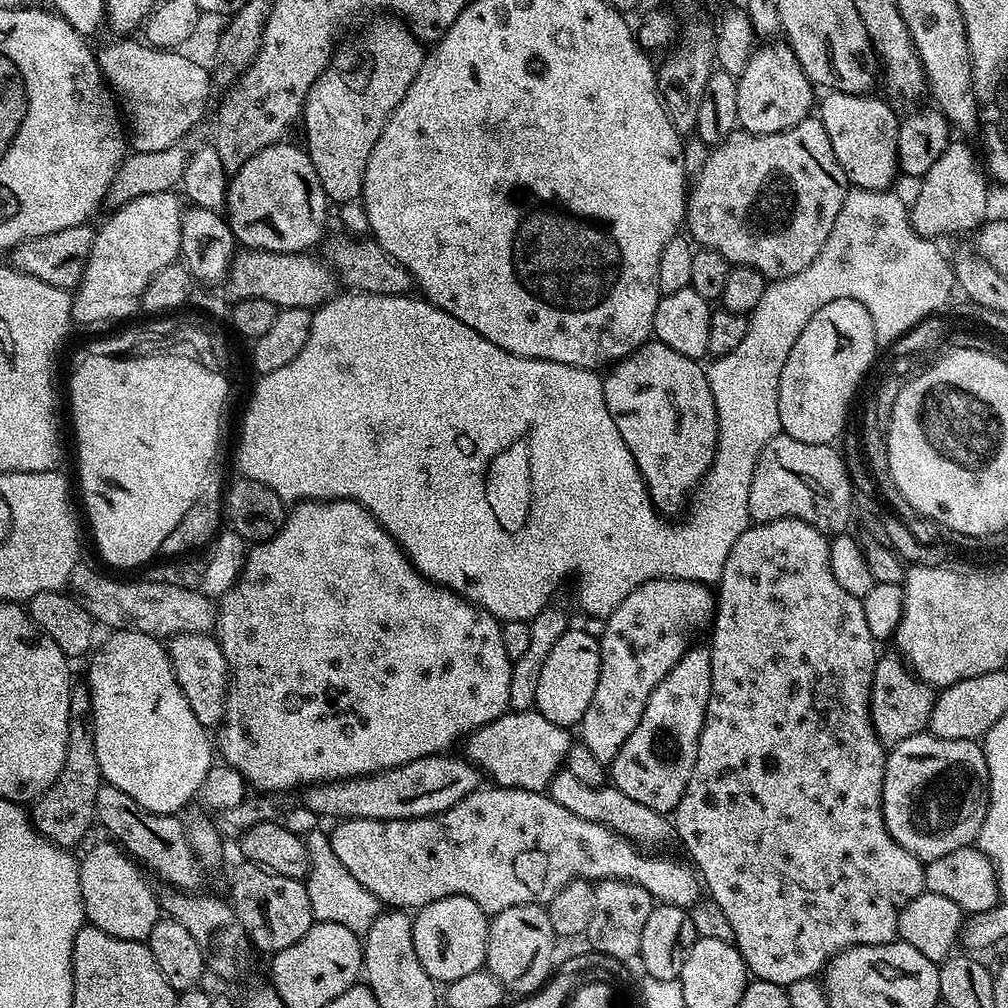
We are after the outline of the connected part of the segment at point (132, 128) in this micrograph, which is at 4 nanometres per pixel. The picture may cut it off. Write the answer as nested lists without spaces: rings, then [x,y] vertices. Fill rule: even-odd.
[[[116,38],[113,44],[99,49],[100,70],[104,73],[108,87],[126,121],[130,133],[130,144],[137,152],[165,150],[181,143],[184,135],[204,116],[204,107],[208,104],[208,95],[214,92],[213,79],[209,69],[203,68],[196,60],[191,60],[180,50],[157,50],[136,38]]]

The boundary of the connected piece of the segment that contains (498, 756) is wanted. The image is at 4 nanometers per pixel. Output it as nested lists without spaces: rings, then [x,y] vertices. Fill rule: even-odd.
[[[509,710],[494,722],[471,732],[463,741],[462,752],[497,788],[544,792],[554,774],[565,767],[573,743],[574,736],[569,729],[550,722],[541,712]]]

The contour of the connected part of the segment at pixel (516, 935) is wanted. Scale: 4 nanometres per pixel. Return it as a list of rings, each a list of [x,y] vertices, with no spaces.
[[[523,904],[510,906],[510,910],[495,913],[488,922],[488,945],[484,959],[487,971],[494,974],[504,984],[509,993],[517,992],[517,997],[523,998],[538,991],[553,975],[552,959],[556,956],[558,937],[554,926],[550,926],[550,914],[542,904]]]

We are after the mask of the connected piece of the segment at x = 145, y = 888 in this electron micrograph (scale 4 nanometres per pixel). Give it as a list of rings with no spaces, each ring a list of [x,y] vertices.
[[[96,844],[83,857],[79,857],[80,889],[84,915],[93,928],[114,938],[147,941],[150,930],[162,918],[157,893],[140,877],[142,868],[119,844]]]

